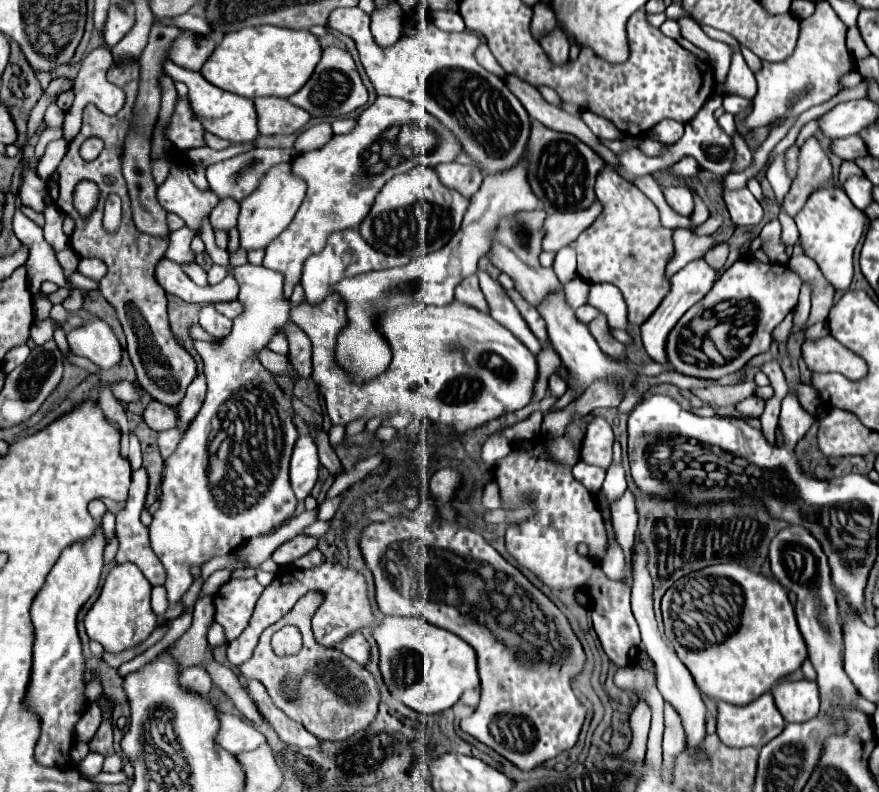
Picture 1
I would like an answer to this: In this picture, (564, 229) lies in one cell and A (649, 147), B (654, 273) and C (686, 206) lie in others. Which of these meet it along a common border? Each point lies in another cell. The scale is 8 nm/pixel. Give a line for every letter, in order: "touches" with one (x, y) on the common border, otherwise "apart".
A: apart
B: touches (592, 223)
C: apart

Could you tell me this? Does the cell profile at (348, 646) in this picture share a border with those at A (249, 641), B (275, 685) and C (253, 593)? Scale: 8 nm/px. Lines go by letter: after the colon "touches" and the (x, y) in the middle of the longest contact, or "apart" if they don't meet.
A: touches (346, 637)
B: touches (350, 657)
C: apart

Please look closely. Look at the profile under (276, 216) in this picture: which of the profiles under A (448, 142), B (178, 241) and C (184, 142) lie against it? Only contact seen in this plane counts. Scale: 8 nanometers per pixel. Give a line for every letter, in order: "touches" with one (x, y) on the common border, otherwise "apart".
A: touches (297, 208)
B: apart
C: apart

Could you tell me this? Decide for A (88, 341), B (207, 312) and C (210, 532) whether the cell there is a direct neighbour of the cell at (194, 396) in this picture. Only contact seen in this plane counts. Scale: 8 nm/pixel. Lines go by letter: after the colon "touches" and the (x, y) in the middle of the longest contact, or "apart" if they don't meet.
A: apart
B: apart
C: touches (201, 404)

